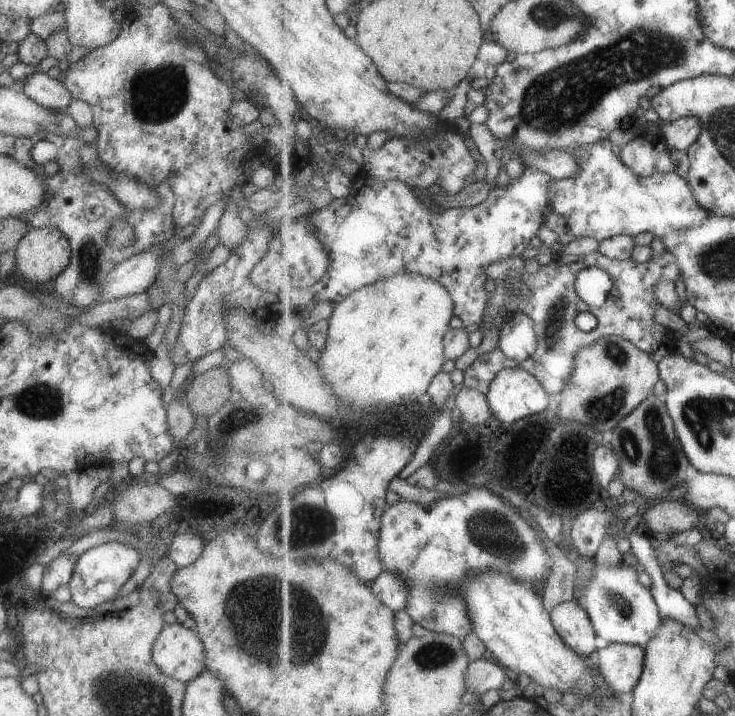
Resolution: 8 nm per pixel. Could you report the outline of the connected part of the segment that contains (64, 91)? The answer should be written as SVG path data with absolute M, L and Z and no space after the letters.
M46 73L28 75L23 82L22 90L26 96L45 108L66 111L72 103L70 91L58 79L51 78Z

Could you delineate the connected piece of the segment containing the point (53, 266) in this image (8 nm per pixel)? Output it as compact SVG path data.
M32 227L16 247L15 272L46 289L66 270L71 256L70 243L60 230Z

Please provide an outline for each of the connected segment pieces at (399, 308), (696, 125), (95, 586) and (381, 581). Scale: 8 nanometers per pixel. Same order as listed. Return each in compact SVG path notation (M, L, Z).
M400 272L394 278L384 278L376 284L364 286L344 302L334 306L330 318L330 338L319 360L326 382L356 412L376 412L378 406L382 408L396 404L408 405L412 401L420 402L420 398L430 390L436 374L442 372L444 364L448 362L445 338L454 316L456 302L450 290L434 278L416 272Z
M698 116L685 117L677 121L660 120L656 124L662 128L661 137L667 140L669 148L678 148L681 151L687 151L690 146L694 146L700 140L704 128L704 122Z
M122 541L103 543L80 555L74 566L69 588L71 601L84 608L95 608L104 602L114 601L122 585L132 576L142 556L132 545Z
M385 570L371 586L374 592L380 596L382 602L388 604L392 610L406 609L410 602L410 596L412 596L412 590L406 584L404 576L393 570Z

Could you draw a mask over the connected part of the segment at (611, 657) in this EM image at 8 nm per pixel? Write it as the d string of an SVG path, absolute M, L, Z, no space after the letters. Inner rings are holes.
M609 643L596 655L608 687L630 698L645 673L647 649L640 645Z

